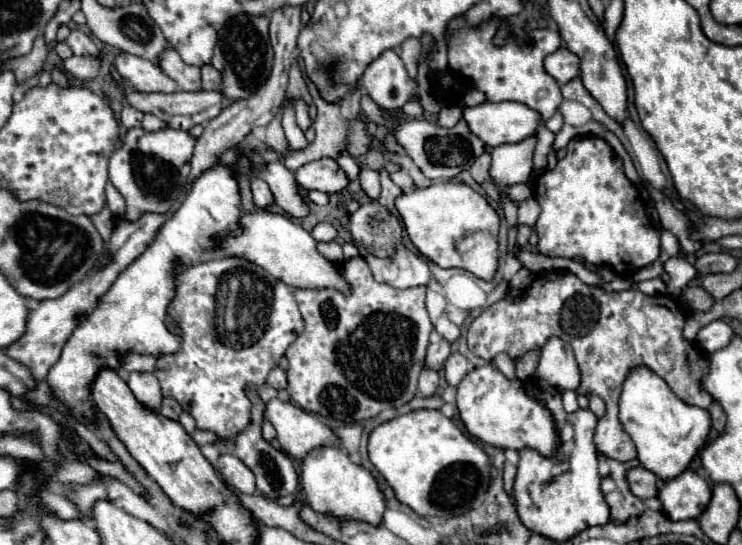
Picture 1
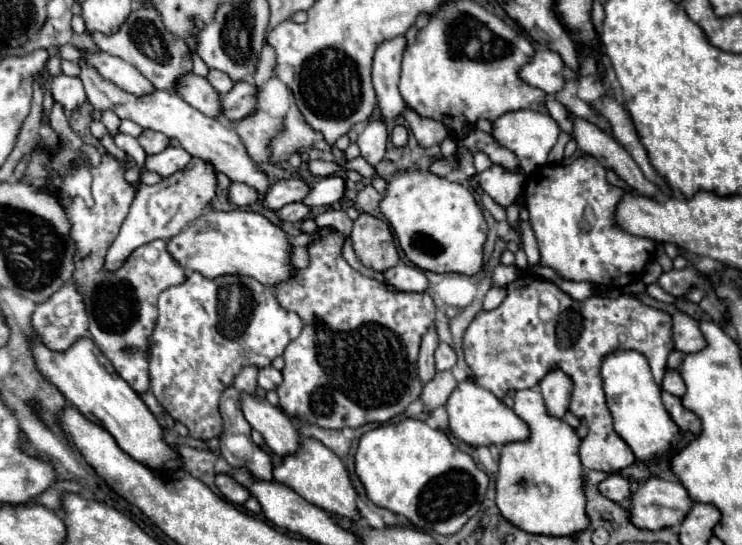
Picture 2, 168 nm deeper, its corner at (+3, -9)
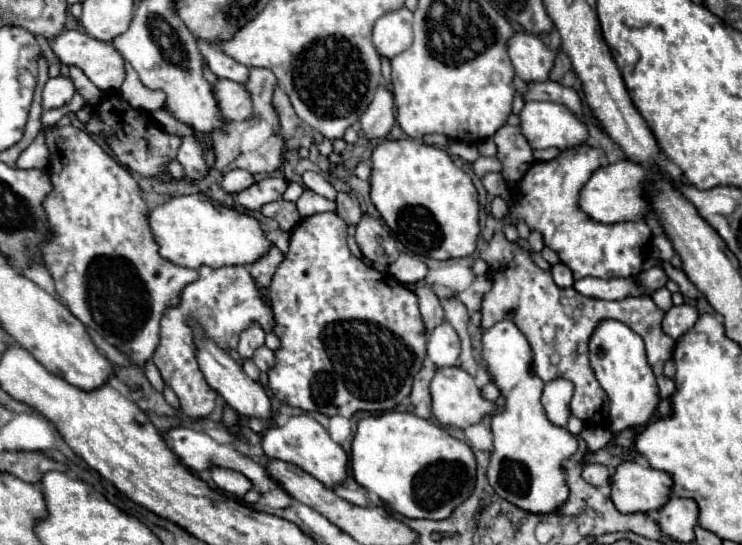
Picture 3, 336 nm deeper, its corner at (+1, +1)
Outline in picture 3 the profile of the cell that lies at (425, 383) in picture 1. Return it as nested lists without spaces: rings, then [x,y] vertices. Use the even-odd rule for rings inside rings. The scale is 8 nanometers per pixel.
[[[421,280],[417,282],[417,298],[419,298],[419,308],[421,308],[421,318],[425,322],[425,328],[427,332],[433,330],[433,326],[439,326],[441,322],[445,322],[445,312],[443,312],[443,306],[439,302],[439,298],[435,296],[435,292],[431,290],[431,286]]]

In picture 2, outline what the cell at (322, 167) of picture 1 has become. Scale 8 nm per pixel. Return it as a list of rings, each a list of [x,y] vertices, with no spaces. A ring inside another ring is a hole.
[[[301,178],[279,180],[263,194],[263,208],[279,210],[285,204],[301,202],[307,196],[307,192],[309,192],[309,186]]]

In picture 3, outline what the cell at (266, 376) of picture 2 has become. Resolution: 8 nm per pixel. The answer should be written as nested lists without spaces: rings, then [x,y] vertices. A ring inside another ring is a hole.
[[[261,346],[261,348],[253,354],[253,362],[255,362],[255,366],[257,366],[261,372],[269,372],[269,370],[273,368],[275,354],[273,354],[267,346]]]

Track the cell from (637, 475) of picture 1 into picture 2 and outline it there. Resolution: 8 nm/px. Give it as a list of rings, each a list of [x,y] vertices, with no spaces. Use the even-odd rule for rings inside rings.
[[[609,474],[601,484],[599,484],[599,492],[613,500],[613,502],[621,502],[621,500],[627,500],[631,496],[631,484],[629,480],[625,480],[623,476],[619,474]]]

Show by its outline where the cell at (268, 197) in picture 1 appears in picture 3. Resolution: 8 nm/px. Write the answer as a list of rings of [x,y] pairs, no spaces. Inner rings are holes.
[[[229,170],[229,172],[223,176],[221,188],[223,188],[225,192],[237,194],[237,192],[249,188],[251,184],[255,184],[255,178],[253,178],[253,174],[249,174],[247,170]]]

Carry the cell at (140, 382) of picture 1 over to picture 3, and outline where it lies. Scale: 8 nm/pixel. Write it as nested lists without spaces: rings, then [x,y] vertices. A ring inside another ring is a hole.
[[[45,126],[43,128],[45,132],[45,140],[47,140],[47,146],[49,146],[49,152],[51,152],[51,166],[49,166],[49,172],[51,172],[51,182],[53,182],[53,192],[45,198],[43,206],[45,206],[45,212],[47,212],[47,218],[49,218],[49,226],[51,230],[55,232],[55,236],[43,246],[43,256],[45,256],[45,264],[55,280],[55,290],[61,298],[65,298],[69,310],[87,326],[87,328],[93,328],[93,330],[99,330],[103,334],[103,338],[113,344],[115,348],[119,348],[121,352],[127,354],[127,358],[137,364],[137,366],[145,366],[145,362],[149,362],[153,358],[153,350],[157,350],[157,342],[159,342],[159,320],[165,312],[165,308],[169,304],[177,304],[179,302],[179,294],[183,290],[185,284],[197,280],[197,270],[191,270],[191,268],[183,268],[183,266],[177,266],[169,260],[165,260],[161,254],[159,254],[159,246],[153,238],[153,232],[151,232],[151,226],[149,226],[149,206],[145,204],[145,200],[141,198],[141,188],[137,184],[137,180],[131,176],[131,172],[119,164],[103,146],[99,146],[89,132],[85,130],[79,130],[75,126]]]

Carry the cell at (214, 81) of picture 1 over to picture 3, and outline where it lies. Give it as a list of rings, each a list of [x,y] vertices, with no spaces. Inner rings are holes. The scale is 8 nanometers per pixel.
[[[199,40],[199,50],[205,56],[205,60],[207,60],[207,64],[209,64],[209,68],[215,76],[227,78],[227,80],[233,80],[233,82],[239,82],[239,84],[247,82],[247,74],[249,74],[247,66],[229,58],[223,50],[219,50],[217,46],[211,46],[209,42]]]

